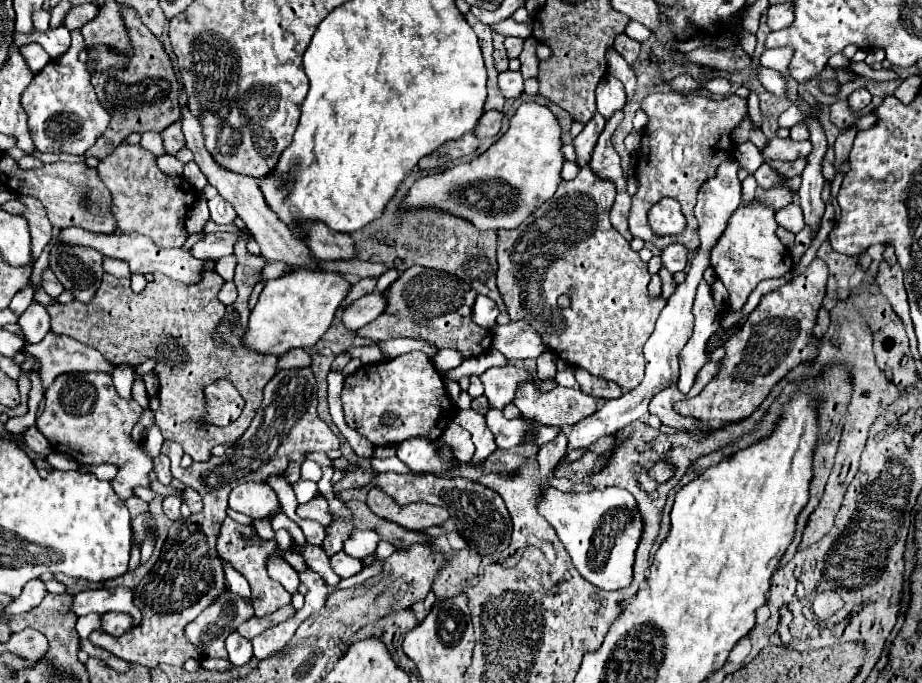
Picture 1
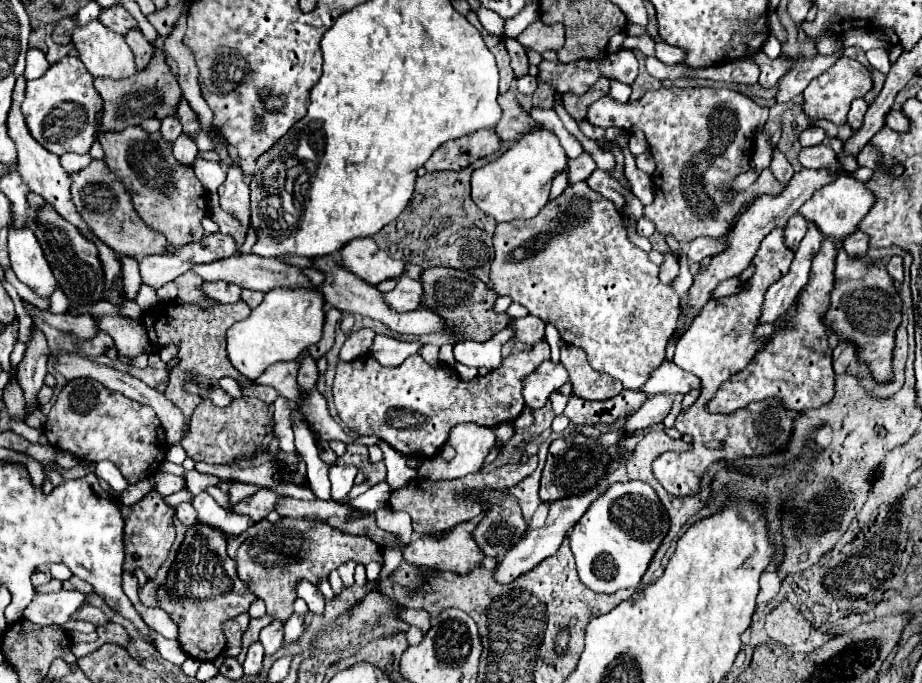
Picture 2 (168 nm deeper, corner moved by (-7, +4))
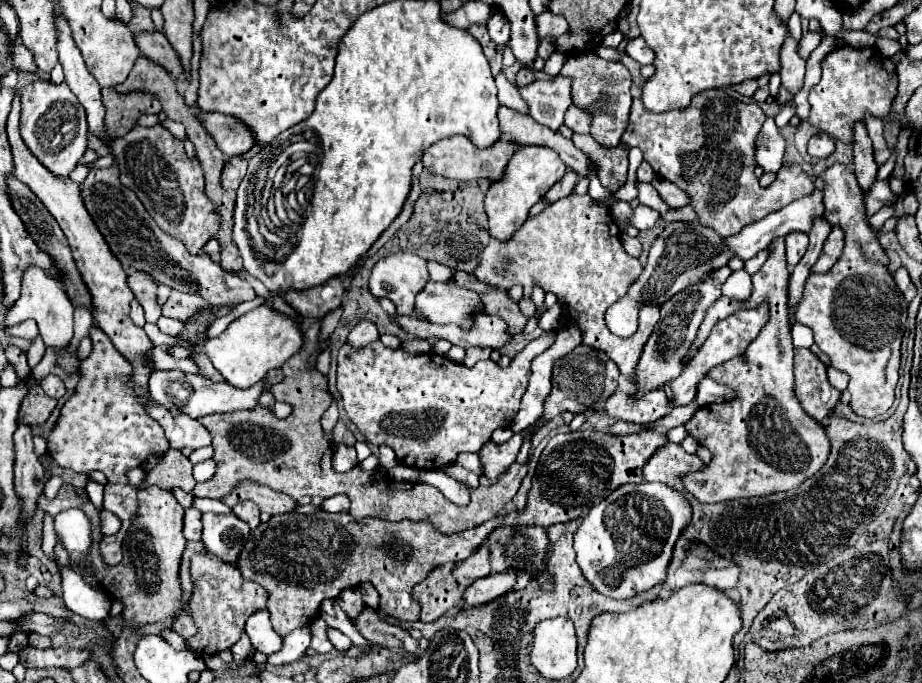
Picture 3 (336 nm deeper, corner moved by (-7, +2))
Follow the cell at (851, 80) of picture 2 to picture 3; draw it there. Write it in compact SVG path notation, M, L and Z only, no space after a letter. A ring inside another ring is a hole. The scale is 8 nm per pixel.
M850 44L836 48L826 54L822 62L822 78L808 94L808 102L812 106L808 122L818 130L828 132L836 140L852 144L852 128L856 122L864 122L866 114L884 118L890 112L896 86L898 78L894 60L882 56L876 48L854 48ZM856 54L860 54L860 58Z

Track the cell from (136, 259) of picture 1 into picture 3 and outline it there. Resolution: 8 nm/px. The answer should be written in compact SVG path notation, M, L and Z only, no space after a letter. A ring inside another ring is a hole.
M338 278L330 280L328 282L332 288L334 288L334 298L332 300L324 300L322 298L322 288L324 286L314 286L314 288L308 288L304 292L296 292L296 290L290 290L286 294L286 302L290 306L294 306L298 310L300 316L308 316L308 318L314 318L314 320L322 320L328 312L336 310L342 306L342 296L344 296L344 288L340 284Z

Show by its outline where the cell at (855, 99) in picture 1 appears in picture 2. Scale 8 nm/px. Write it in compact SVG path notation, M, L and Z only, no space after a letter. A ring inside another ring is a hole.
M856 98L856 100L852 102L852 108L850 108L850 112L848 112L848 124L852 126L852 130L858 130L858 128L860 128L862 118L864 118L864 114L866 114L866 108L868 108L868 104L866 104L864 98Z

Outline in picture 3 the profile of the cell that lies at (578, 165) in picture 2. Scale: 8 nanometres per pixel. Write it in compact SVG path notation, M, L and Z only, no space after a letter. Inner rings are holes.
M568 170L568 172L564 174L564 178L562 178L560 182L556 182L556 184L548 190L548 194L544 194L544 202L546 202L546 204L552 204L552 202L556 202L556 200L560 200L560 198L566 198L568 194L572 194L576 182L578 182L576 172L572 174L572 170Z

